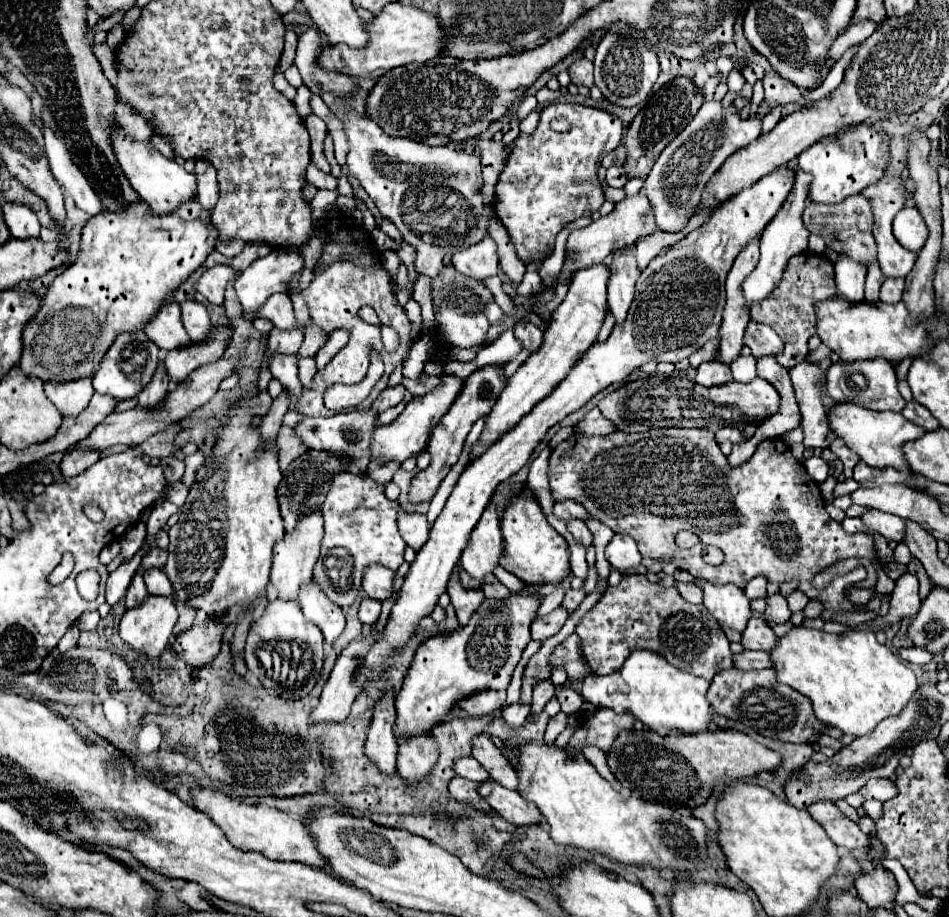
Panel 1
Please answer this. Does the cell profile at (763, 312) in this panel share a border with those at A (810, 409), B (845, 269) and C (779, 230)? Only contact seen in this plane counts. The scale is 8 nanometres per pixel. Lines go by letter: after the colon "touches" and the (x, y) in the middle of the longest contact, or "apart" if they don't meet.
A: touches (798, 363)
B: touches (834, 278)
C: touches (781, 277)

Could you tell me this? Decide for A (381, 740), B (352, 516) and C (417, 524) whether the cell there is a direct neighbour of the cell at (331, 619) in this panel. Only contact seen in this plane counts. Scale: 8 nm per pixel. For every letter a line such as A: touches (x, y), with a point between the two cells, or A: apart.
A: apart
B: touches (327, 596)
C: apart

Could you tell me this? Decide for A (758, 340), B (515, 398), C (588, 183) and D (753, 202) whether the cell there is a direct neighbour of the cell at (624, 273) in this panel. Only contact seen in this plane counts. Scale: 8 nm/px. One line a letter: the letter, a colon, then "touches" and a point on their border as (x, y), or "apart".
A: apart
B: touches (606, 288)
C: apart
D: touches (632, 299)

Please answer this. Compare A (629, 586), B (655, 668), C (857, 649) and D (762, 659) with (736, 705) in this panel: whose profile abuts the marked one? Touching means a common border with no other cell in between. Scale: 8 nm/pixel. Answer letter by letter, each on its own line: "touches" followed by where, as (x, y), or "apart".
A: touches (720, 671)
B: touches (707, 698)
C: touches (801, 693)
D: touches (750, 669)

